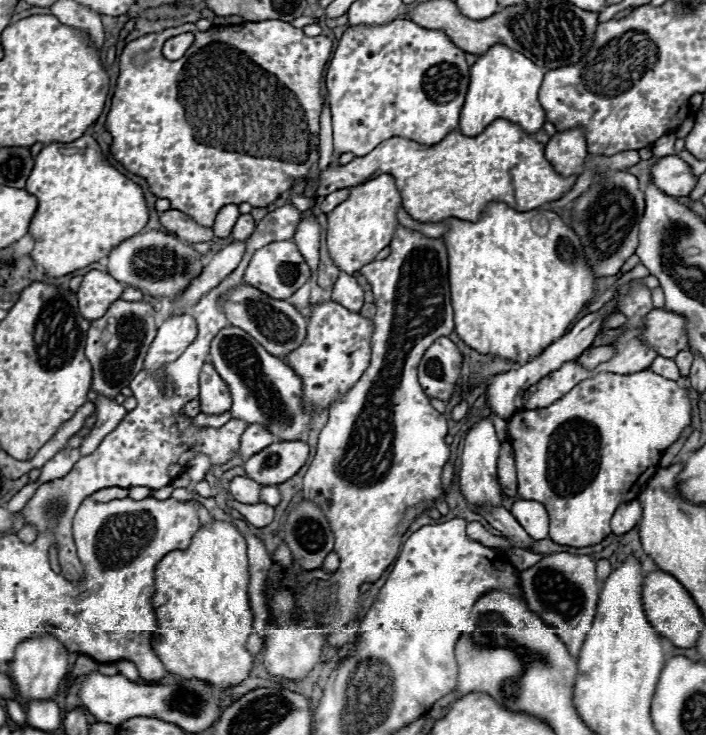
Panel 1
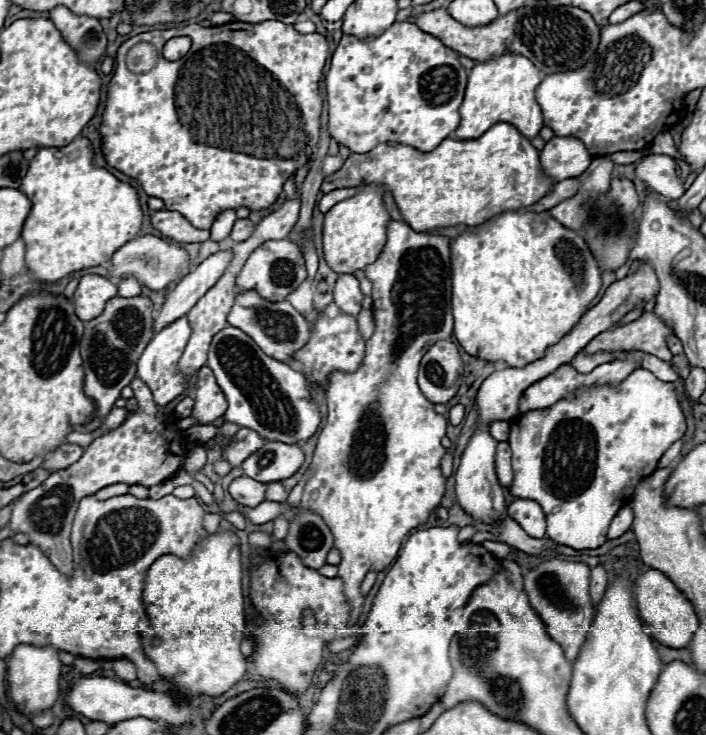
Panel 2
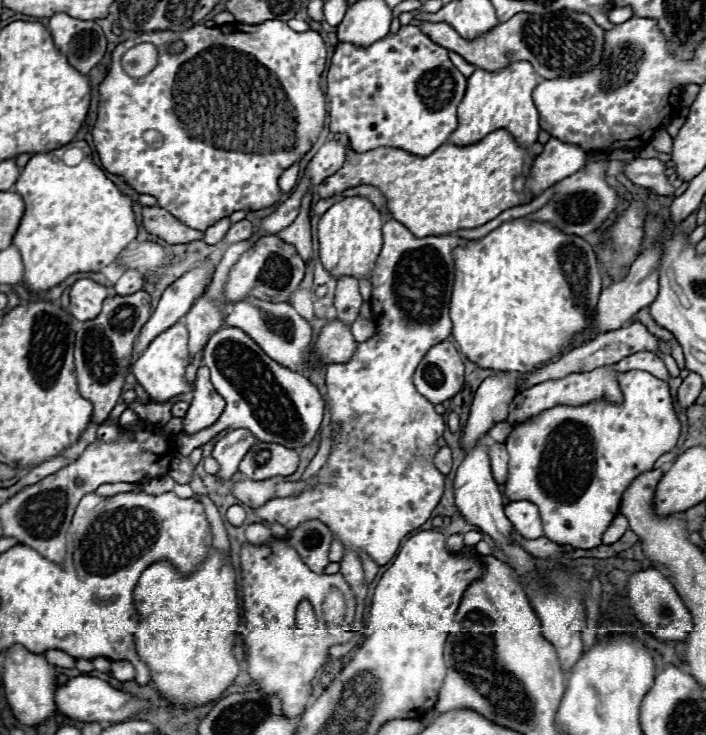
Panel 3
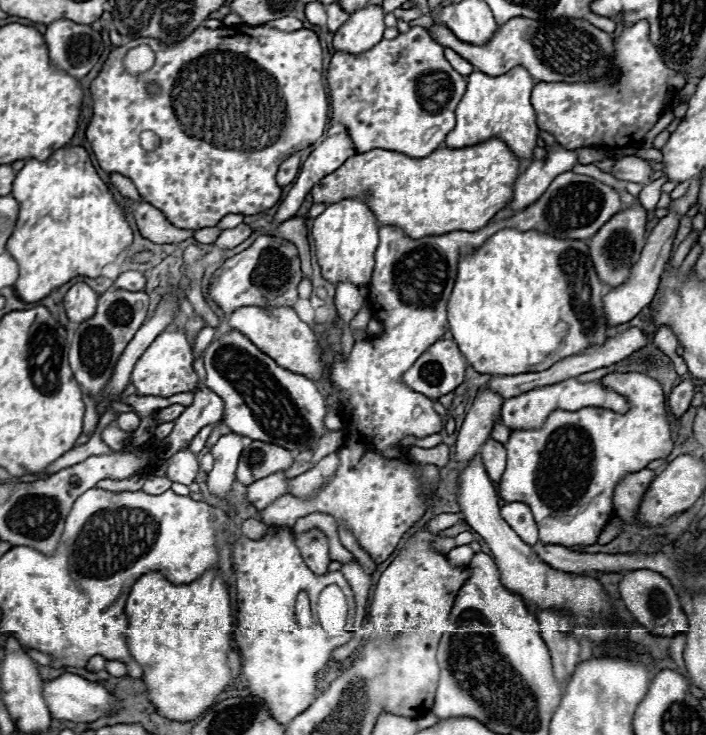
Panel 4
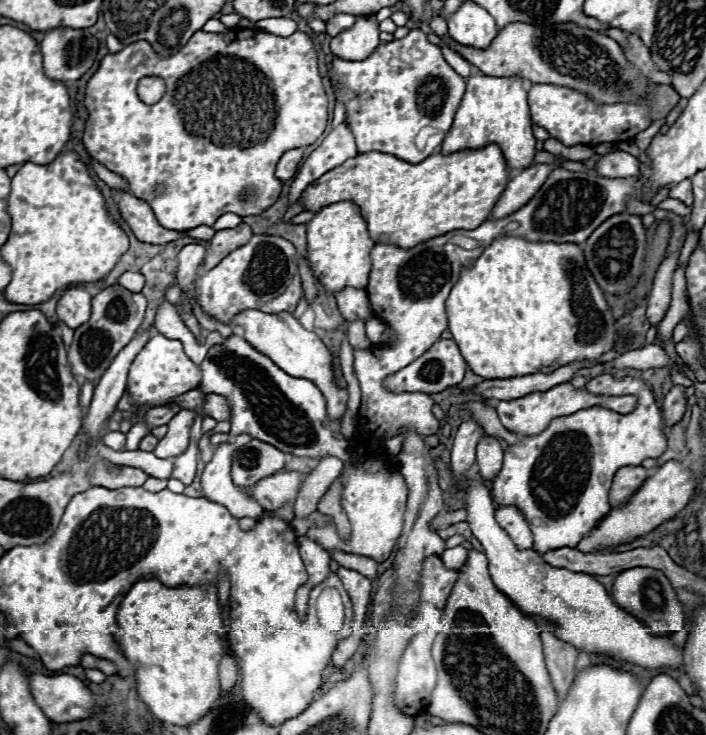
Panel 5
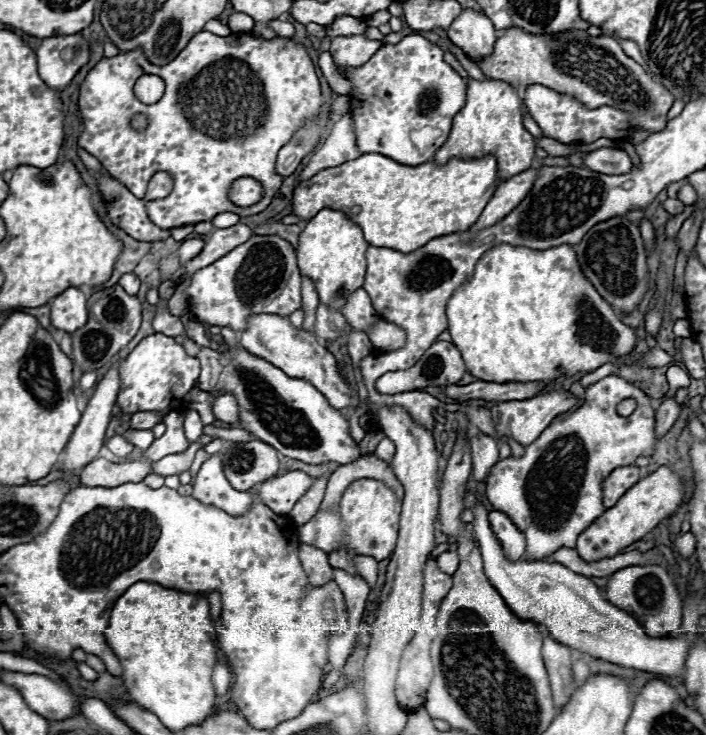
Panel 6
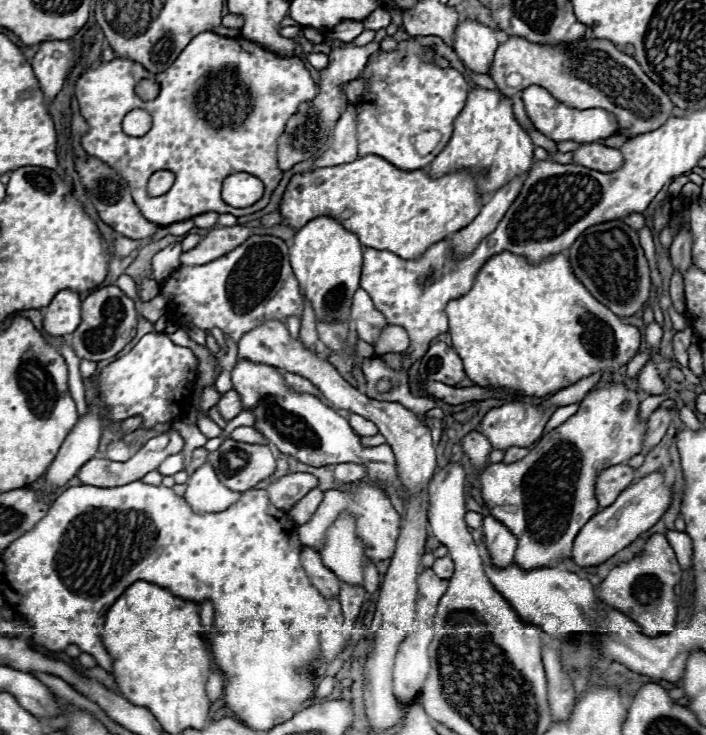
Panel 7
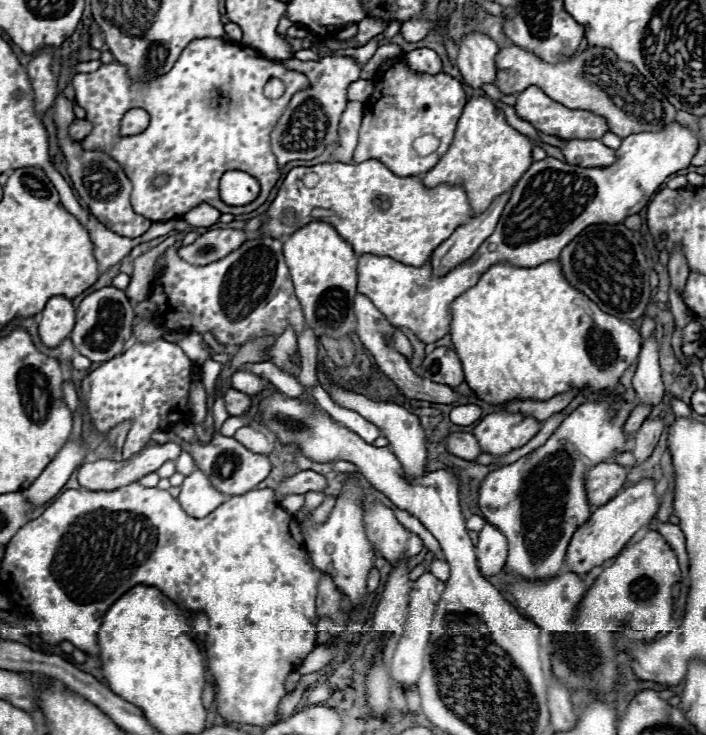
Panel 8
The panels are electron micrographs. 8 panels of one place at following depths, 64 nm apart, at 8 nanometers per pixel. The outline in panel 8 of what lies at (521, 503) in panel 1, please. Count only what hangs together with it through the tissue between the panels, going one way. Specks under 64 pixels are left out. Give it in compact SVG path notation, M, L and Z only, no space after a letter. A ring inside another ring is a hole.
M486 524L478 534L476 562L484 578L498 576L506 562L506 538L490 524Z

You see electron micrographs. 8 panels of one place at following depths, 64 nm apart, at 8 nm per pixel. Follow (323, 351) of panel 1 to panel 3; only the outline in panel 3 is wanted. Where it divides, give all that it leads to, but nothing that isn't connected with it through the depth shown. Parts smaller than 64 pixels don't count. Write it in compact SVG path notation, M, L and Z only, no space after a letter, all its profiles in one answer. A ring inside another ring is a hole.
M332 320L322 326L312 354L320 358L322 364L342 364L348 362L356 350L356 340L350 334L350 326L340 320Z

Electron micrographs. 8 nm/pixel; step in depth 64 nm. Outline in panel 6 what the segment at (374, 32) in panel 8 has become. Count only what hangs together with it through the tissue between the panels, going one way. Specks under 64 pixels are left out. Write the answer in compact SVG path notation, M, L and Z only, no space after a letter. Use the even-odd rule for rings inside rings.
M378 10L378 12L374 12L372 16L368 16L368 18L366 18L366 24L368 24L368 26L376 26L376 28L378 28L378 26L386 24L390 18L392 18L392 16L390 16L390 12L388 12L388 10Z

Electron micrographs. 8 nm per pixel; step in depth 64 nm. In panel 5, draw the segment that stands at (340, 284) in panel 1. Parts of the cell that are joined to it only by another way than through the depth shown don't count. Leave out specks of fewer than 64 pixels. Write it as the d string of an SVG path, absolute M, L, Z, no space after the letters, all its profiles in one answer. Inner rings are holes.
M344 288L342 292L338 292L336 296L338 302L338 310L340 314L348 320L364 320L368 322L374 316L374 310L370 306L370 298L366 294L366 290L356 290L356 288Z

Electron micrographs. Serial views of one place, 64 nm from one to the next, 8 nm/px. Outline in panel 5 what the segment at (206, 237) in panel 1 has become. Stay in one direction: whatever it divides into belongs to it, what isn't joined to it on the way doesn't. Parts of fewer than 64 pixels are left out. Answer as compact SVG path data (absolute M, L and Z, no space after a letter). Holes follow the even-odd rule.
M112 188L112 200L120 212L120 218L130 226L130 230L138 240L150 244L166 244L180 238L180 232L162 228L156 222L146 200L140 200L130 192L122 192L114 188Z

